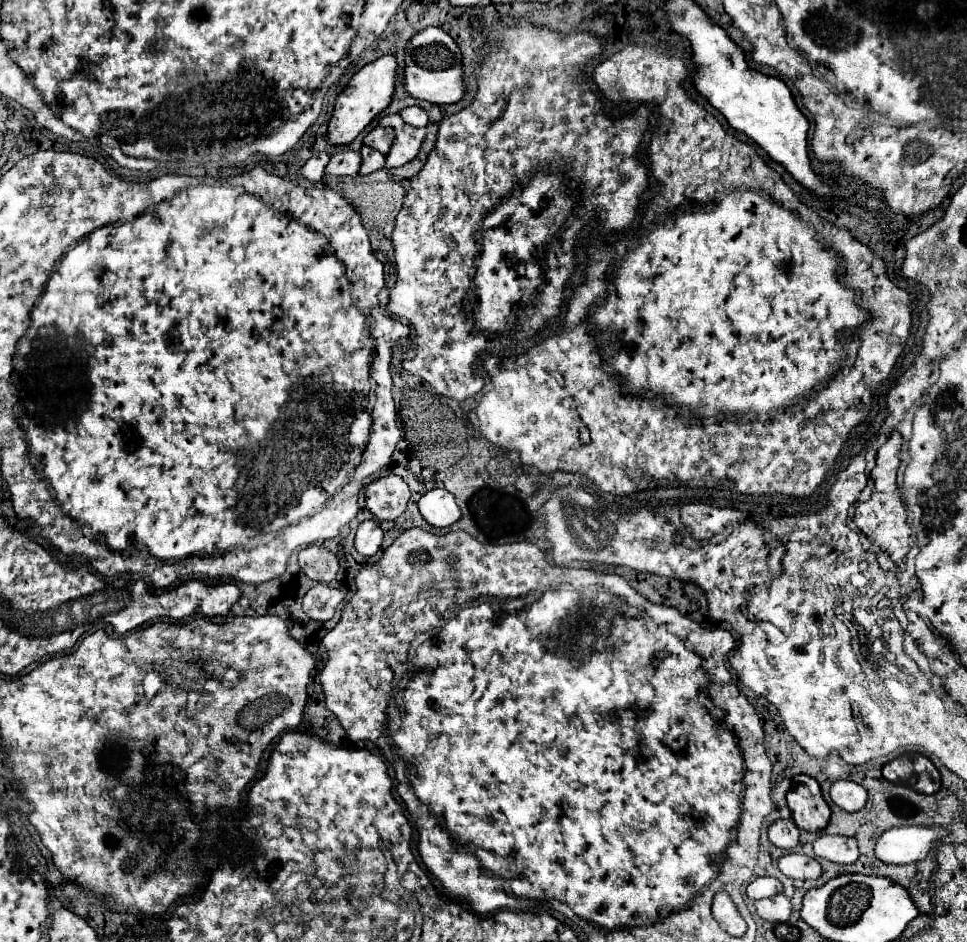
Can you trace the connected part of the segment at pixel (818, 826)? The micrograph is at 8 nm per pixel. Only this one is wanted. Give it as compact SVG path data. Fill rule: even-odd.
M795 776L787 792L787 804L793 812L793 820L799 828L819 832L831 818L831 808L821 796L819 782L811 776Z

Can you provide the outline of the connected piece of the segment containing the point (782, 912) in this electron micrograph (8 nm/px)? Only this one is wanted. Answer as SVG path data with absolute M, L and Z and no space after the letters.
M777 894L771 898L757 900L755 912L759 914L759 918L769 922L787 922L787 918L791 916L791 904L783 894Z

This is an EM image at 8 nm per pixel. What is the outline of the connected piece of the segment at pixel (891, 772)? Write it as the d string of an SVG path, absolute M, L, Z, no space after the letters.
M903 754L883 766L883 778L893 784L907 784L921 794L935 794L941 788L941 774L923 754Z

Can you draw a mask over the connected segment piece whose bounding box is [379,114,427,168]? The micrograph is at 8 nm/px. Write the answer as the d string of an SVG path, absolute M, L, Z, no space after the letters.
M399 114L383 116L379 126L383 128L391 126L397 132L397 138L395 138L395 142L387 154L387 168L401 168L407 162L411 162L417 156L423 140L425 140L425 134L427 134L425 128L407 126Z

